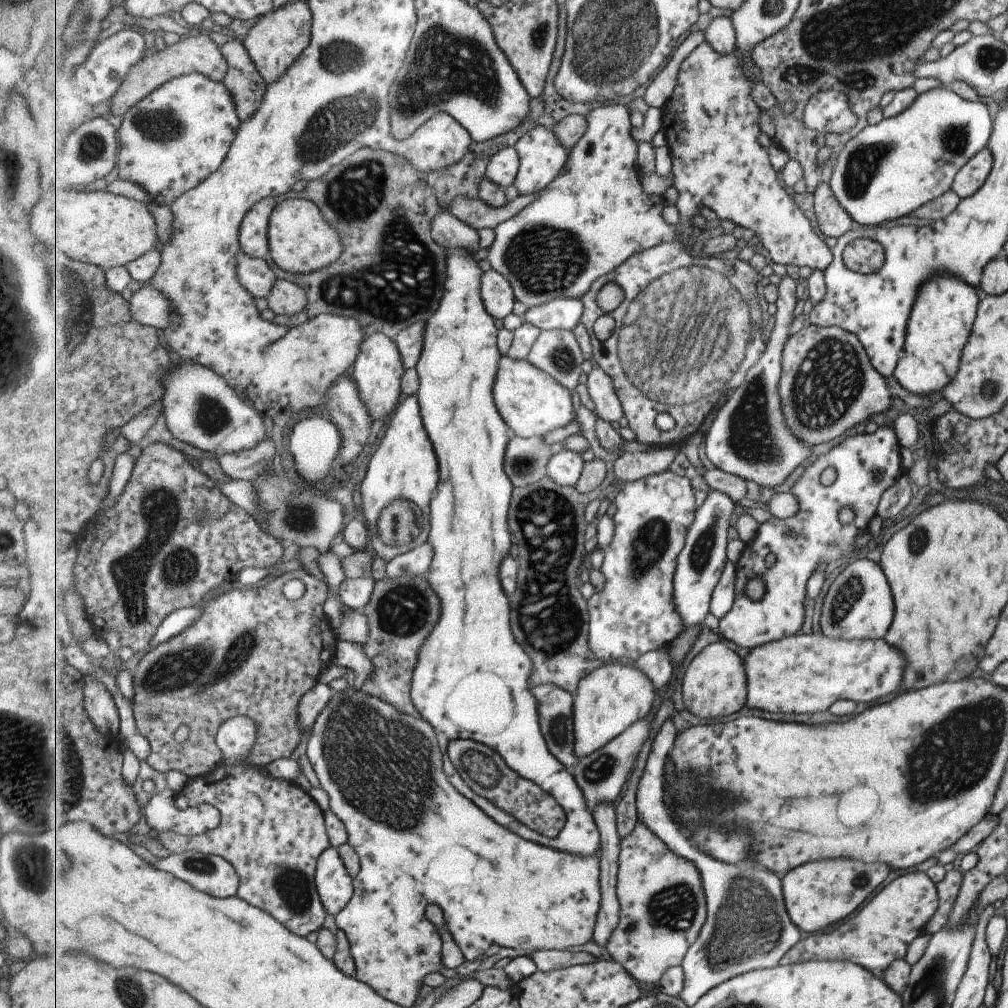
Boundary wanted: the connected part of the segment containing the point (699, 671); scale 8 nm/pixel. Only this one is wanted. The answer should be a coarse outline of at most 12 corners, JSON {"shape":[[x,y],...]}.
{"shape":[[727,642],[689,661],[685,709],[699,718],[748,701],[744,660]]}

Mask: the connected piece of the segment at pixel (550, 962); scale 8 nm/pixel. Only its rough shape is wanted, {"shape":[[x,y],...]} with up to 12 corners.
{"shape":[[537,951],[530,957],[545,972],[590,965],[589,952]]}

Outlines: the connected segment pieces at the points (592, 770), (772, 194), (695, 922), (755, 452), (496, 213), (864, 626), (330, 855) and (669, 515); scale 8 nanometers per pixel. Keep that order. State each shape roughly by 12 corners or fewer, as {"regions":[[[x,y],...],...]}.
{"regions":[[[647,715],[568,767],[592,812],[616,804],[651,736]],[[703,42],[685,59],[663,130],[681,242],[705,206],[809,266],[829,248],[781,188],[762,145],[759,68]],[[637,821],[606,950],[648,990],[707,922],[701,872]],[[781,279],[768,349],[719,410],[717,469],[779,486],[811,447],[780,395],[797,281]],[[521,195],[504,207],[481,198],[457,197],[450,207],[461,222],[496,229],[537,195]],[[878,563],[839,570],[824,594],[829,638],[882,639],[893,597]],[[339,849],[317,860],[315,888],[336,917],[354,895]],[[625,481],[589,646],[637,664],[686,628],[674,578],[697,500]]]}

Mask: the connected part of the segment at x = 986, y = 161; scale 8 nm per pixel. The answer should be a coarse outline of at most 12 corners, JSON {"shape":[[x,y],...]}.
{"shape":[[987,146],[955,173],[950,190],[960,199],[973,194],[992,167]]}

